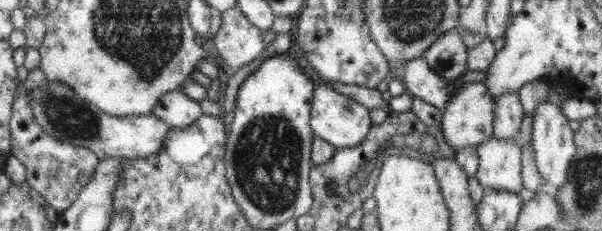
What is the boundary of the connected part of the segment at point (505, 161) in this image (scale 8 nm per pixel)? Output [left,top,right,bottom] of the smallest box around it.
[476,136,522,193]

